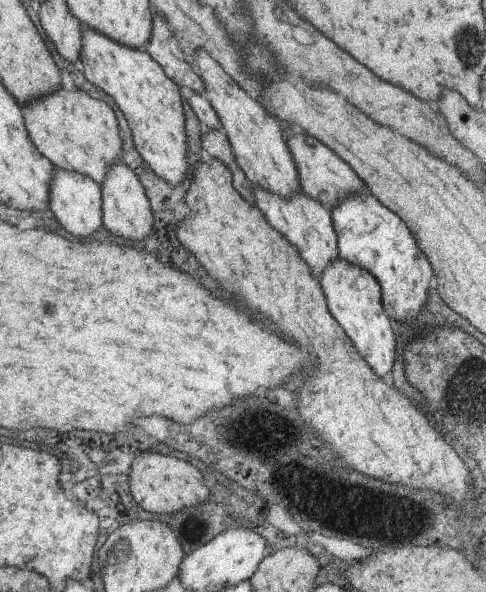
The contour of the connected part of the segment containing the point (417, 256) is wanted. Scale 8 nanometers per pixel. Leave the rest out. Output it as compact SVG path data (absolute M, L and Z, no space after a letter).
M365 189L365 193L359 191L357 195L349 195L347 199L337 203L331 210L334 216L335 231L338 231L339 236L340 257L367 269L371 275L375 276L375 279L379 280L379 283L382 284L384 307L387 312L389 311L389 316L395 320L407 321L407 319L419 315L423 311L423 307L427 305L429 281L433 281L431 279L432 269L429 269L425 255L415 247L403 219L399 219L399 215L395 215L377 197L373 197L369 193L369 189Z

